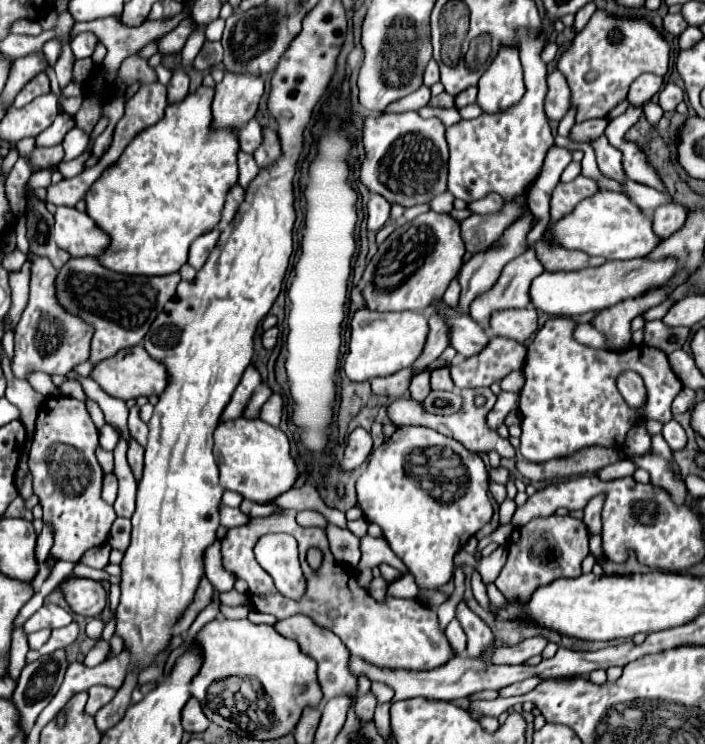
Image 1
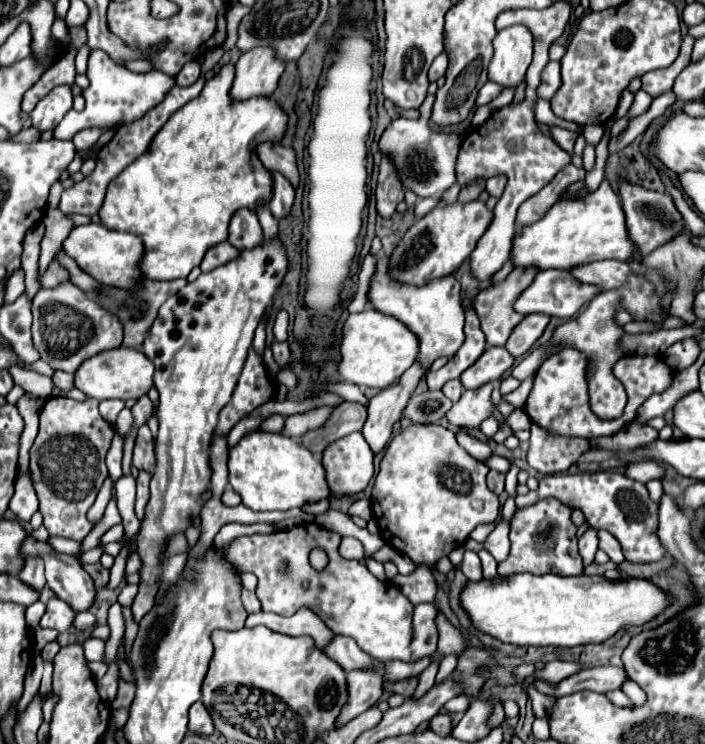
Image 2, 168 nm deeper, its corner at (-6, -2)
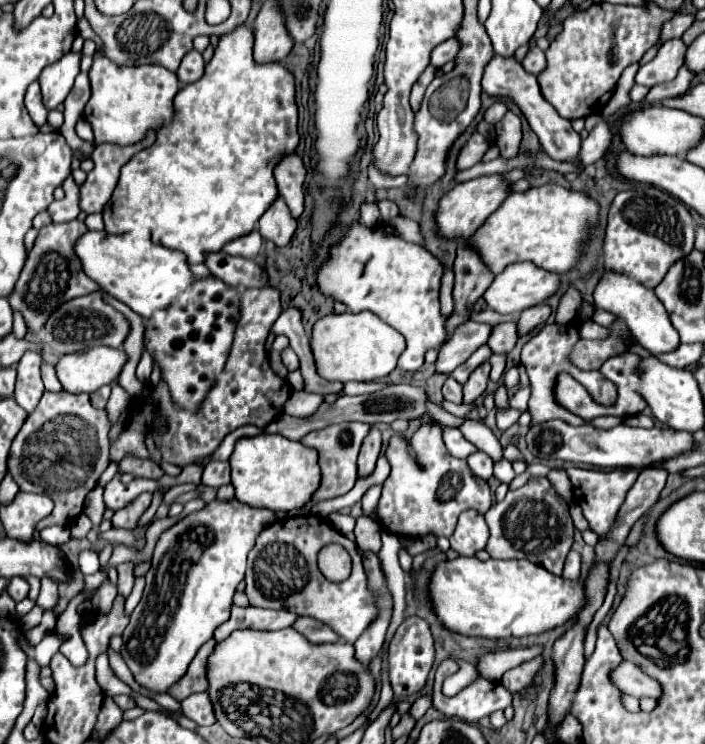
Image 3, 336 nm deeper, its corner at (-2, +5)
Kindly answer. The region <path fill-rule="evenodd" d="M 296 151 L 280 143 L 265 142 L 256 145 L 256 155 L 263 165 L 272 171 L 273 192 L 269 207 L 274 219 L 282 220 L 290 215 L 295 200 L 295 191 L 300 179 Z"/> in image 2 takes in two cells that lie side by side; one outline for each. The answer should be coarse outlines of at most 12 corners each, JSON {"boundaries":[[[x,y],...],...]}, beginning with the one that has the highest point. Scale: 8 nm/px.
{"boundaries":[[[280,143],[256,145],[256,155],[298,189],[296,151]],[[279,172],[269,207],[274,219],[290,215],[296,189]]]}

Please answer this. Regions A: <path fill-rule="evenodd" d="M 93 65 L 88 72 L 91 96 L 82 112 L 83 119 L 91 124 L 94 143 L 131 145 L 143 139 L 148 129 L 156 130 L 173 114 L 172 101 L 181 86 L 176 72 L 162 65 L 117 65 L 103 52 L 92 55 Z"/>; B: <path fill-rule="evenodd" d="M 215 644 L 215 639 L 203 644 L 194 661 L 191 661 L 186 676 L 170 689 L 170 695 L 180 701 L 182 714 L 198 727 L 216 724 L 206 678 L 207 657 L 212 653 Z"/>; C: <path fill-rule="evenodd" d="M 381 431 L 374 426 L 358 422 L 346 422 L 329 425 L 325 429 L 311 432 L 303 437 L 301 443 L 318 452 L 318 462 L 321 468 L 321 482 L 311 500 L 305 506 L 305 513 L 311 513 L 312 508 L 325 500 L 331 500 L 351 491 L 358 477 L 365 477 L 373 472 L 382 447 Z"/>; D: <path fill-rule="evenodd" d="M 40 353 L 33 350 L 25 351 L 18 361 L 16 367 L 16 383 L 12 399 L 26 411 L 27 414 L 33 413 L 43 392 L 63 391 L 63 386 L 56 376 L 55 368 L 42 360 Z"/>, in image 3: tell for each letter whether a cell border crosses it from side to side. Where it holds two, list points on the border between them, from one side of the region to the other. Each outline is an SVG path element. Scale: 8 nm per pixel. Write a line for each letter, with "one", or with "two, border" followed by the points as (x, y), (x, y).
A: one
B: two, border (207, 692), (193, 692), (180, 701)
C: two, border (370, 426), (357, 455), (358, 476)
D: two, border (42, 360), (40, 364), (40, 378), (46, 389)

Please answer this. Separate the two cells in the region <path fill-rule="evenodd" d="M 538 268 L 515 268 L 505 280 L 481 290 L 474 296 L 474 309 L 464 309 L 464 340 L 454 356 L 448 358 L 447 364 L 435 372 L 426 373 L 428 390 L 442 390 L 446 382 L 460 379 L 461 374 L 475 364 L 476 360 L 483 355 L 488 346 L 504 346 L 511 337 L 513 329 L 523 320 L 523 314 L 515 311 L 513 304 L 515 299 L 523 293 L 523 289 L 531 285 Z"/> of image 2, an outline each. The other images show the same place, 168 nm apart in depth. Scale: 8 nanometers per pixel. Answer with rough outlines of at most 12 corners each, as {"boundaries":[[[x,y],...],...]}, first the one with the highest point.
{"boundaries":[[[515,268],[474,296],[488,346],[504,346],[523,320],[515,299],[538,268]],[[464,309],[464,340],[447,364],[426,373],[428,390],[460,379],[488,347],[474,309]]]}

